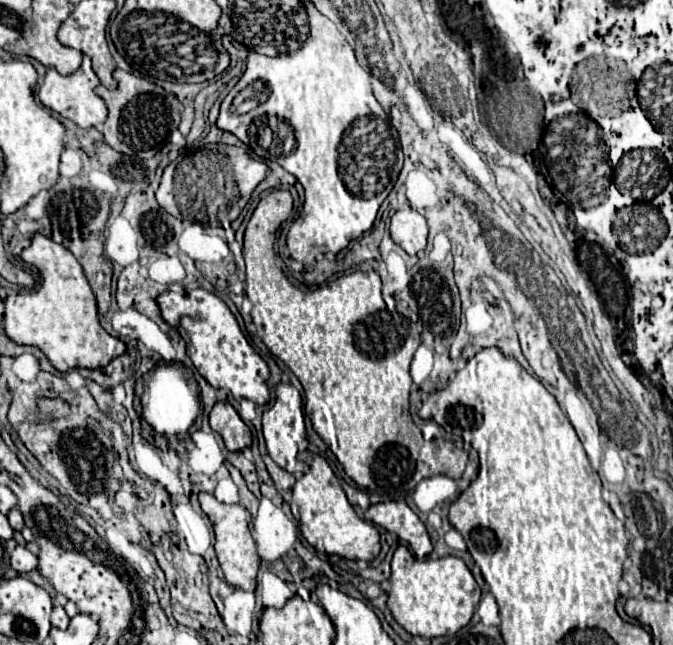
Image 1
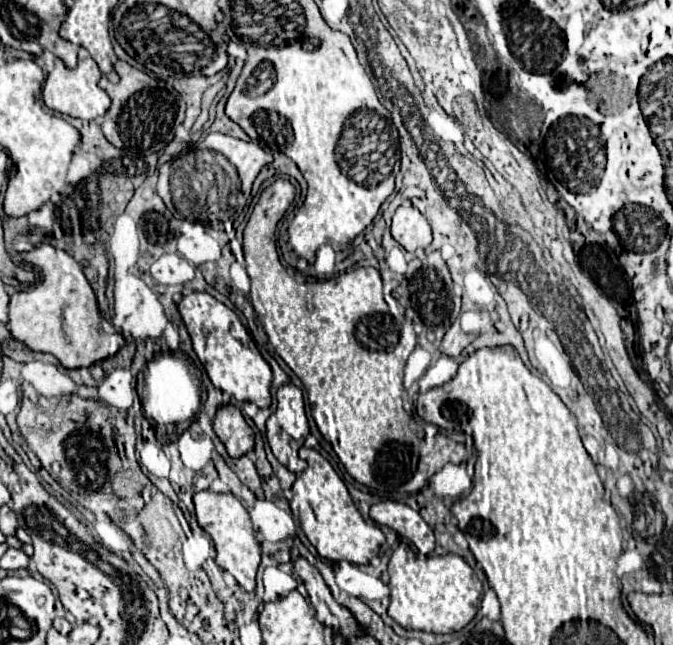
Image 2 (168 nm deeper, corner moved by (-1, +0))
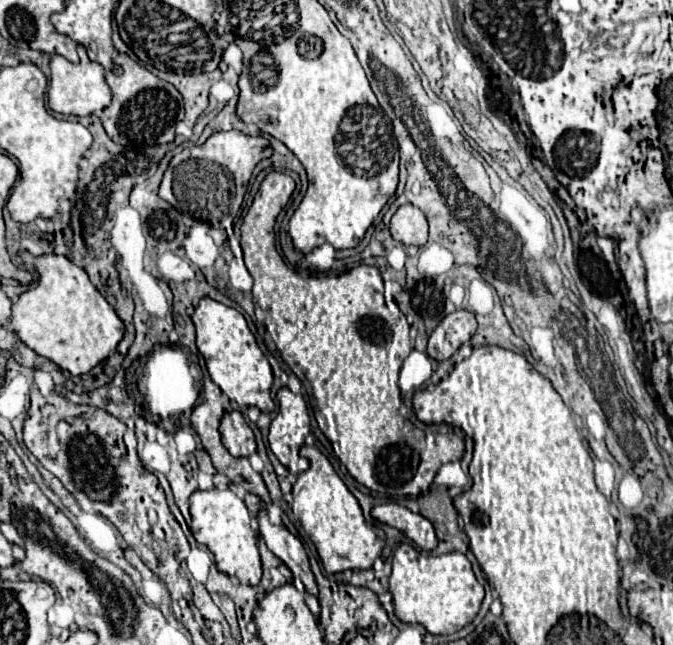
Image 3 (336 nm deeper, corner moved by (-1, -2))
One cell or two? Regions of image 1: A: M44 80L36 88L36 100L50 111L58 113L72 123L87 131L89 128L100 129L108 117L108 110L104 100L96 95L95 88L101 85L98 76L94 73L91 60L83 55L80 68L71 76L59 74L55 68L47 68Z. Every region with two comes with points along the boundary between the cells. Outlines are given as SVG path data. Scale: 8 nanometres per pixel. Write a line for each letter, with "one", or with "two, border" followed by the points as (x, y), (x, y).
A: one

